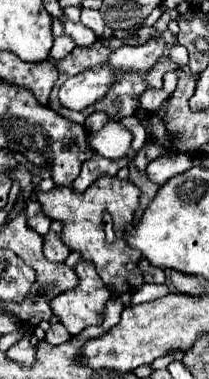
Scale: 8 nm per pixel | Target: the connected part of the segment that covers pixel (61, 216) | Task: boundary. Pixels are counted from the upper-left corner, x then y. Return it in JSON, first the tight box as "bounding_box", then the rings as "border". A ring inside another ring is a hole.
{"bounding_box":[37,174,143,294],"border":[[[103,174],[99,176],[93,186],[89,186],[85,192],[75,192],[71,186],[57,186],[49,192],[37,192],[37,202],[41,204],[41,210],[47,218],[59,220],[63,224],[63,244],[69,246],[69,250],[81,252],[81,258],[93,262],[97,274],[105,282],[105,286],[113,294],[121,294],[129,290],[135,290],[143,286],[143,276],[137,268],[137,260],[141,258],[141,252],[129,248],[123,240],[123,230],[127,224],[131,224],[133,214],[139,206],[139,188],[129,180],[119,180],[117,176]],[[103,214],[111,214],[117,240],[109,244],[105,240],[105,228],[103,228]]]}

